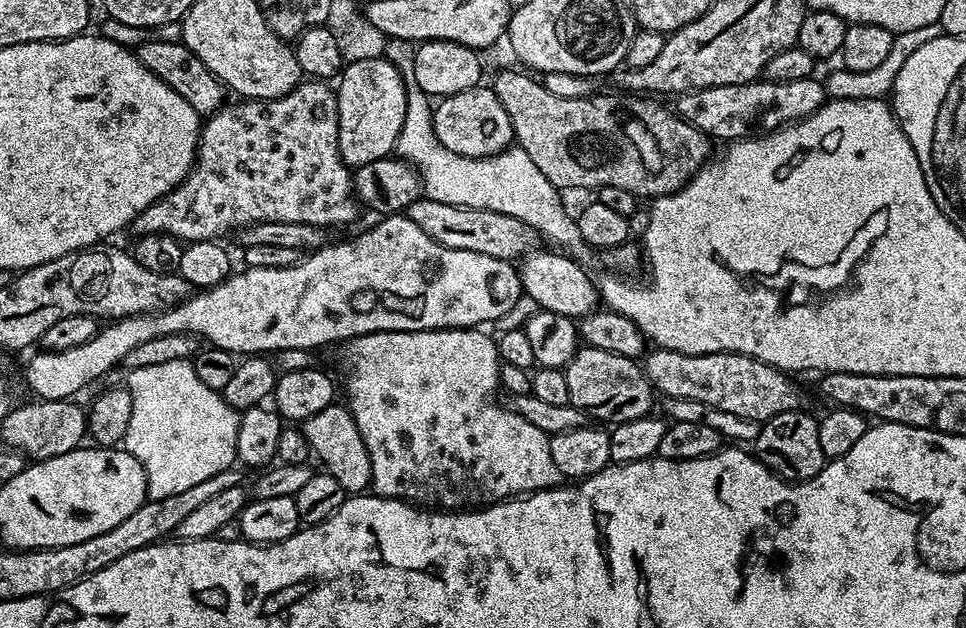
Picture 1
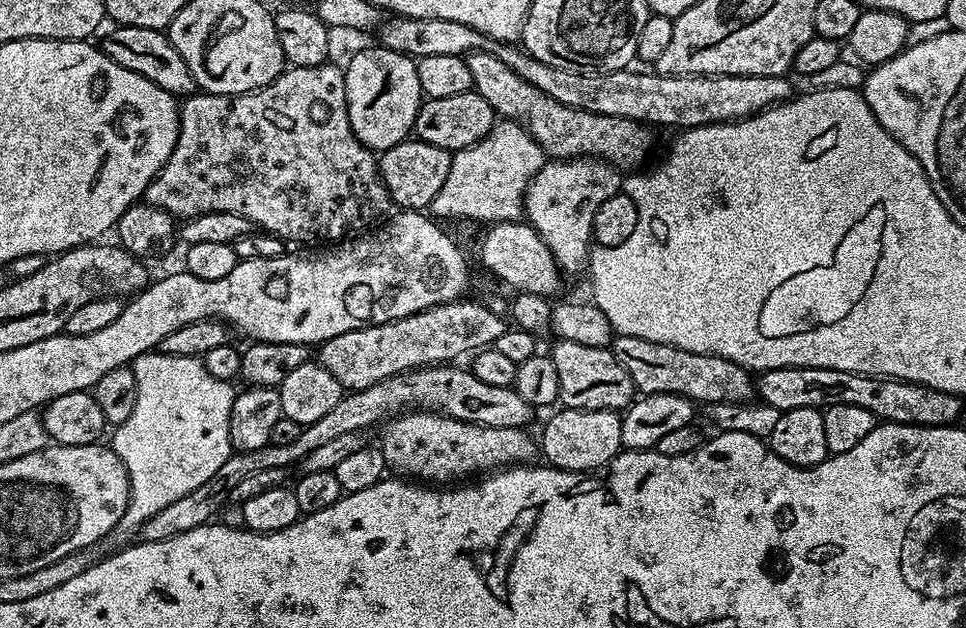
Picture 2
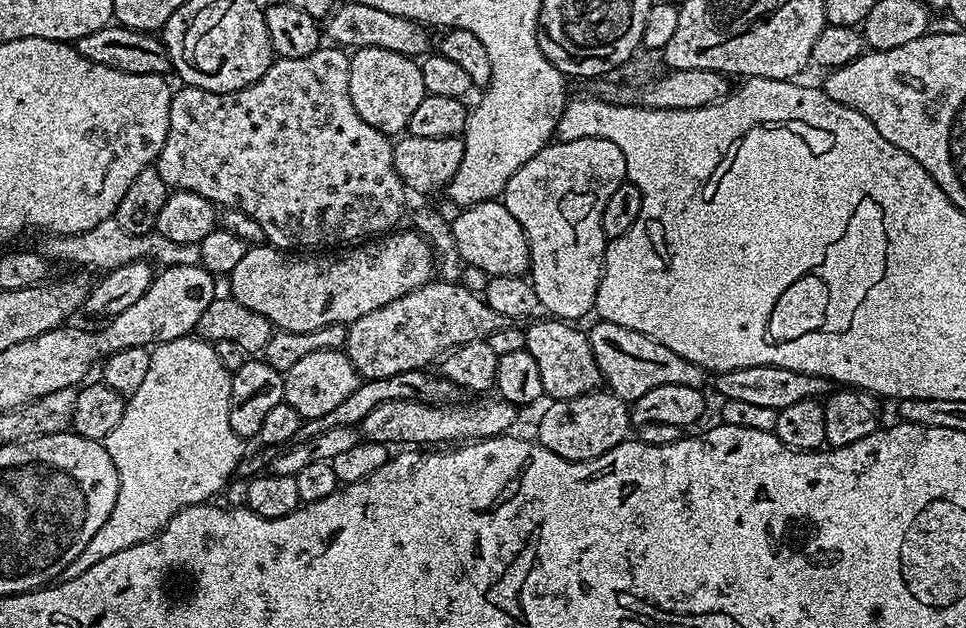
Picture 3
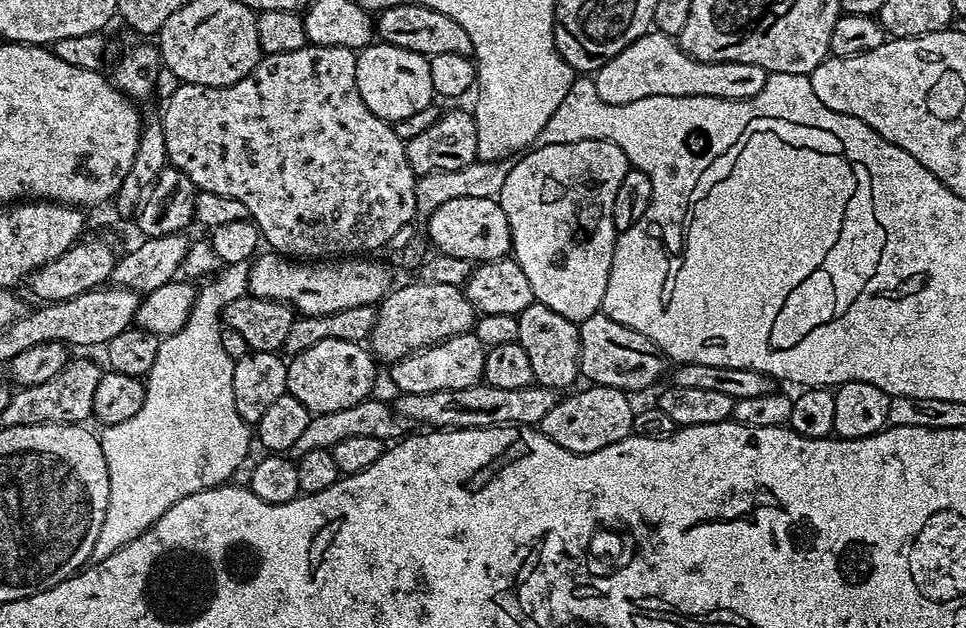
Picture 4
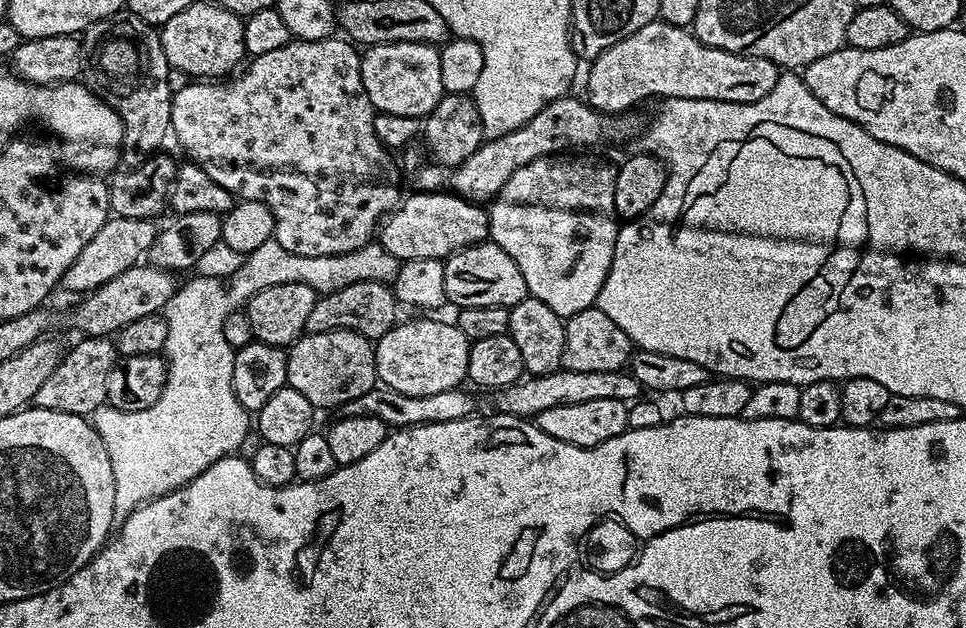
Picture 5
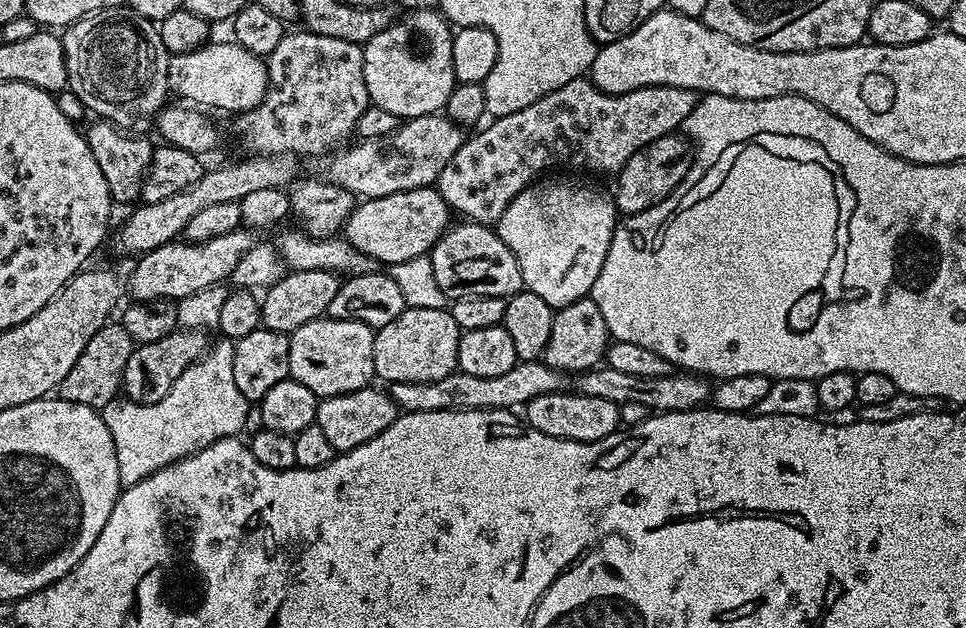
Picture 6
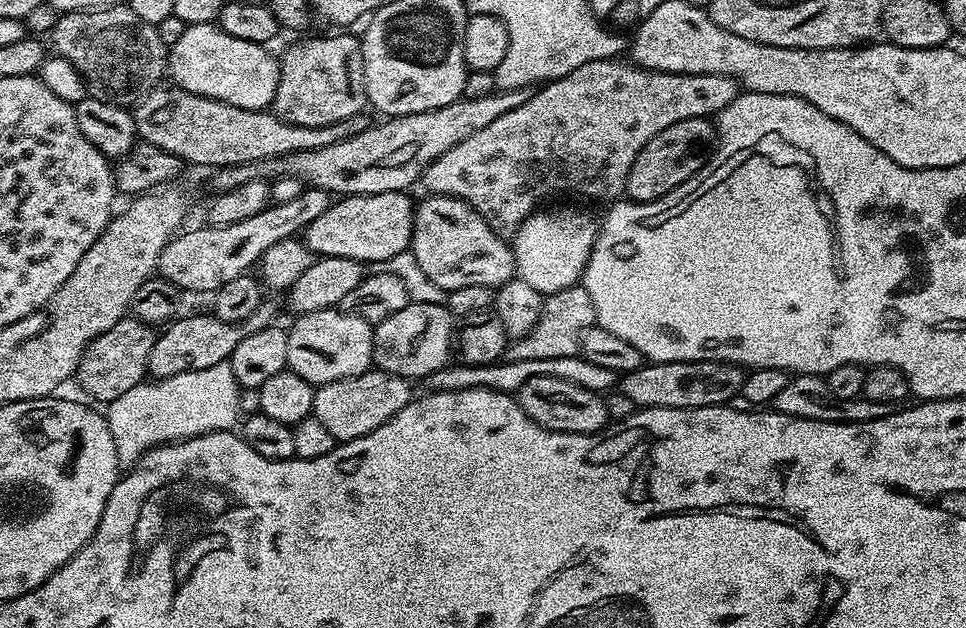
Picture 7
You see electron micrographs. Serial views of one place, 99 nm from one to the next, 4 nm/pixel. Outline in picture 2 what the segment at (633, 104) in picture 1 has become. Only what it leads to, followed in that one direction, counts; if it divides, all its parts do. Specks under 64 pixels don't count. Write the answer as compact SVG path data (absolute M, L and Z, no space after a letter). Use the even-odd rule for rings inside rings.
M469 52L466 59L474 91L490 102L497 117L521 124L549 157L558 160L595 157L619 170L636 170L643 165L640 163L652 148L651 127L641 124L639 120L599 116L562 106L562 102L554 102L554 98L542 94L542 90L526 82L517 72L510 70L506 62L494 58L494 54L489 52Z

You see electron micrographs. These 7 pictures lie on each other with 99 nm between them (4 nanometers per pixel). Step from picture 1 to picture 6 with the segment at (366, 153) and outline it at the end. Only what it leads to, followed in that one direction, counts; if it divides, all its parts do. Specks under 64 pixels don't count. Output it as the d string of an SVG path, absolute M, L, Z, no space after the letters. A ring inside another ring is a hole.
M435 7L432 8L416 8L409 16L401 15L396 23L374 34L374 38L363 45L364 77L369 101L401 118L439 113L457 86L454 58L450 55L454 28Z

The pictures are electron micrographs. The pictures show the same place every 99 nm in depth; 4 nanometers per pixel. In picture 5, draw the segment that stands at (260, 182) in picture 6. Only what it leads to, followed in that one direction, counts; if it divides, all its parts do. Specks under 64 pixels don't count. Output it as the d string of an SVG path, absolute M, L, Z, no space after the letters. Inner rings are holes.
M112 216L86 242L86 247L78 258L74 258L74 263L70 265L70 270L66 270L62 281L62 288L68 292L80 292L87 294L93 292L98 286L110 282L110 278L118 278L122 270L130 270L134 265L141 263L147 257L150 246L154 242L158 231L158 224L155 219L146 218L122 218L121 216Z

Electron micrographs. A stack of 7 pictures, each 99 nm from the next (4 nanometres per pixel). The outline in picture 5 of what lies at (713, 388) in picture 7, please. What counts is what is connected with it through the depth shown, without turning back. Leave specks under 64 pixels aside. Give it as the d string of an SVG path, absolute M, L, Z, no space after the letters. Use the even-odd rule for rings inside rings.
M561 367L559 372L528 376L521 378L516 384L503 389L496 400L495 411L505 416L535 418L542 410L550 410L554 406L575 406L578 402L594 402L598 398L614 398L625 402L641 399L640 383L634 379L631 371L602 370L602 374L583 372L582 370L566 370Z

